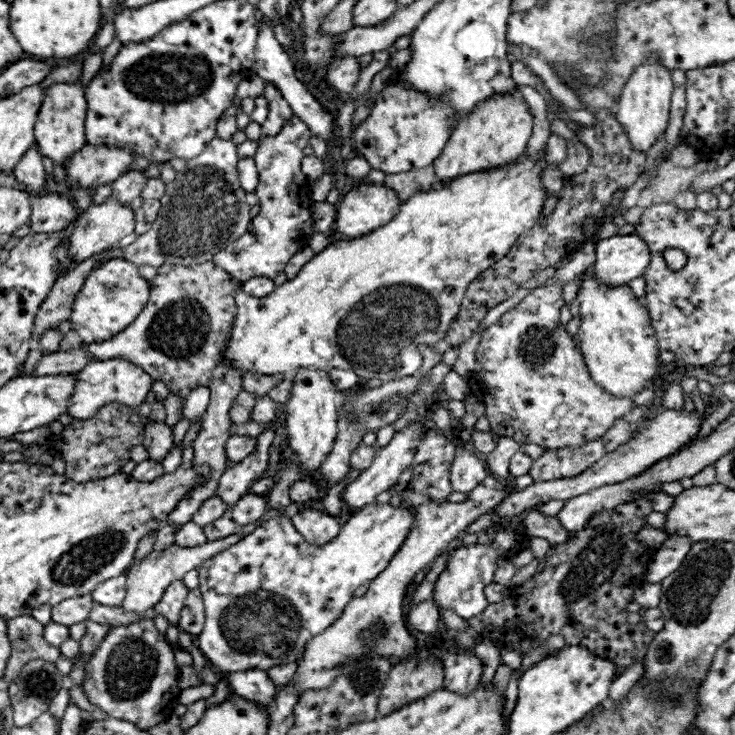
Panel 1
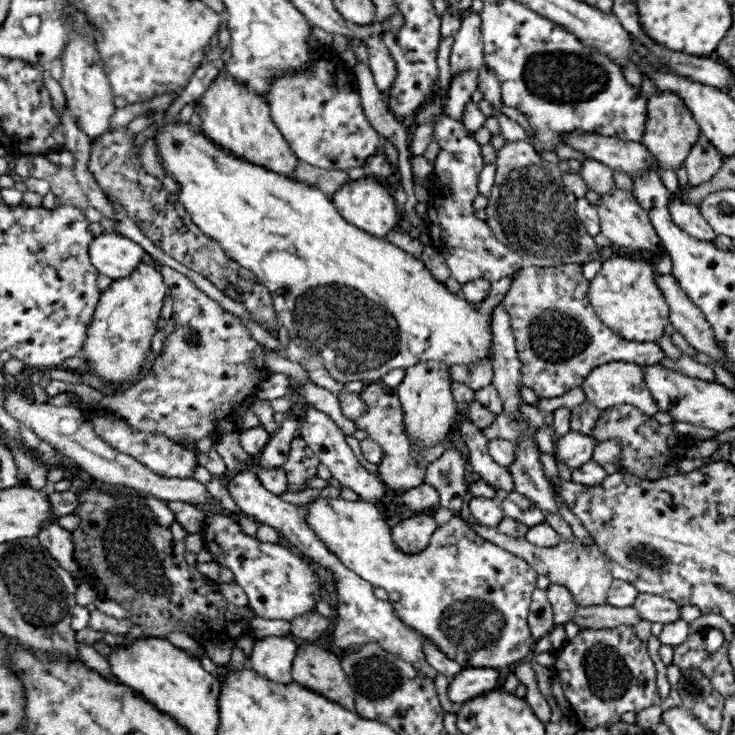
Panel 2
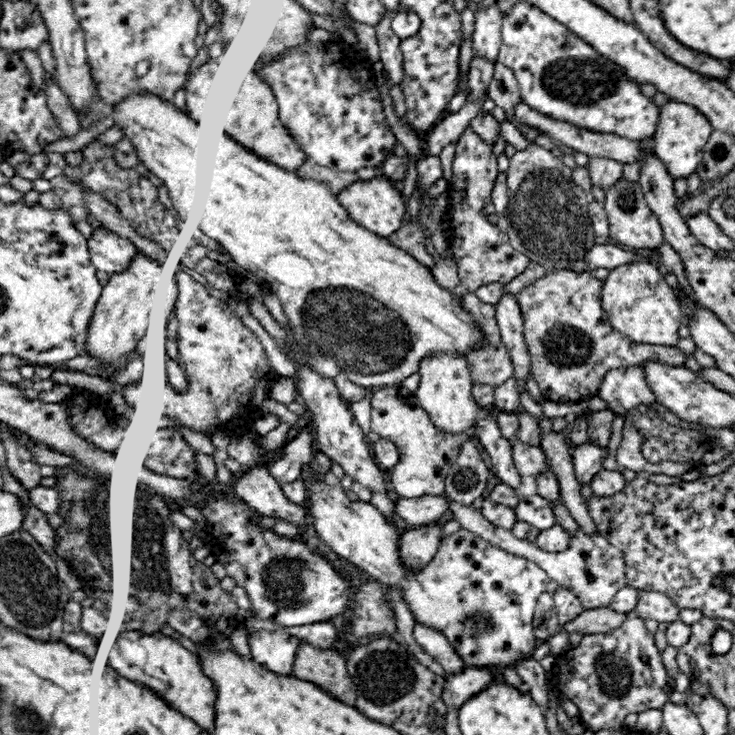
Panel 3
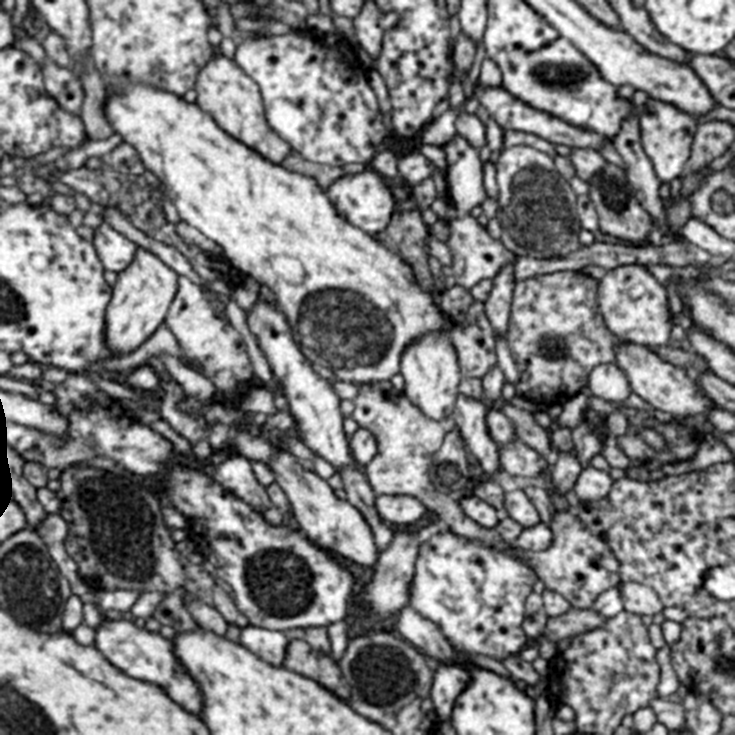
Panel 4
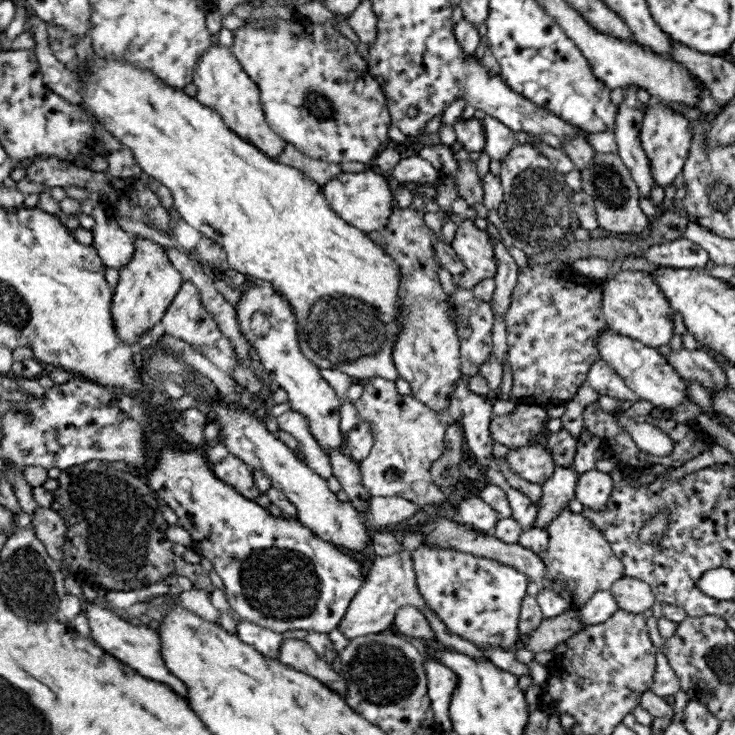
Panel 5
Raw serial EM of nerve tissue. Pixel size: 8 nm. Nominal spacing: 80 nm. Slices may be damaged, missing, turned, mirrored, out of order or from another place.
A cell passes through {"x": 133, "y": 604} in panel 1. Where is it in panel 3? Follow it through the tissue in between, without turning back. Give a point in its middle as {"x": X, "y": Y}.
{"x": 591, "y": 568}

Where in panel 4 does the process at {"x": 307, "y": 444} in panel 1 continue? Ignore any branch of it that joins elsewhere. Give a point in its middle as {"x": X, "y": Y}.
{"x": 430, "y": 370}

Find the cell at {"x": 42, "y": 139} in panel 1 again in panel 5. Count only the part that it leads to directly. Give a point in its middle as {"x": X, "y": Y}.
{"x": 665, "y": 136}

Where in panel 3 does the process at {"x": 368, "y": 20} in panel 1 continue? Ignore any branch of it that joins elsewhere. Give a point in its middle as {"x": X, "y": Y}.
{"x": 364, "y": 8}

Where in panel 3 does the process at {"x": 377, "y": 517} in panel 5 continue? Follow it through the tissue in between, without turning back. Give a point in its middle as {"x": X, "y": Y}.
{"x": 416, "y": 512}

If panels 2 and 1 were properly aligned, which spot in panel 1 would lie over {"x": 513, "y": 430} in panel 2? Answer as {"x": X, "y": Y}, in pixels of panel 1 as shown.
{"x": 221, "y": 430}

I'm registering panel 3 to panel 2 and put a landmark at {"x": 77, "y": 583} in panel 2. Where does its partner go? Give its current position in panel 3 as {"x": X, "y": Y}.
{"x": 71, "y": 581}

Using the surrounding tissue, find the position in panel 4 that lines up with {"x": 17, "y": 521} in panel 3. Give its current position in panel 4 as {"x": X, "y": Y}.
{"x": 26, "y": 523}

